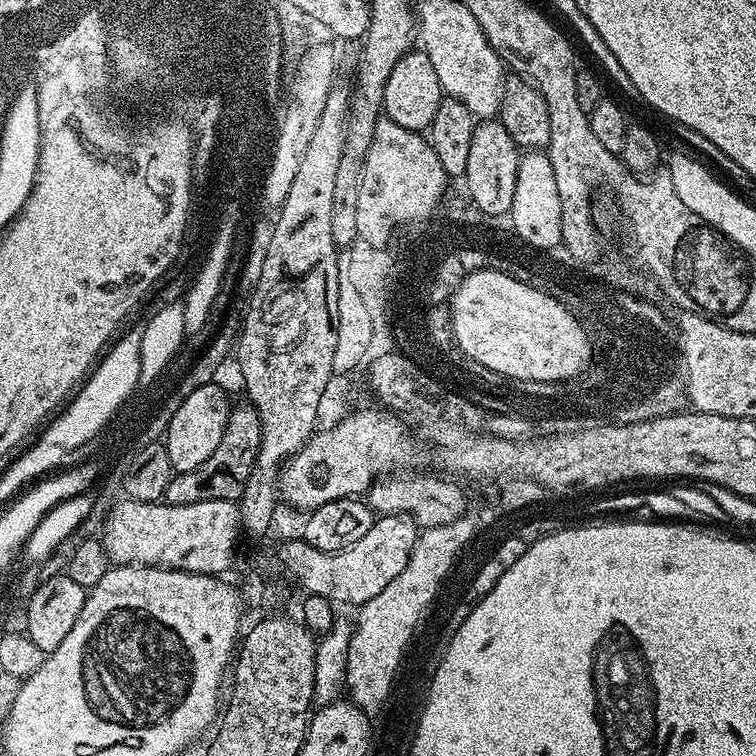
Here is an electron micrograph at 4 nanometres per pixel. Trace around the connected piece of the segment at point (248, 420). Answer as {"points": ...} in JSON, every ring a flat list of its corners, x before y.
{"points":[[243,402,231,409,226,422,226,434,222,434,222,442,218,442,218,450,202,462,192,472,178,472,172,487,168,489,165,501,178,506,186,506,194,502,210,502,211,500,239,501,244,493,244,483,252,472,252,464,260,449,260,419,251,403]]}

